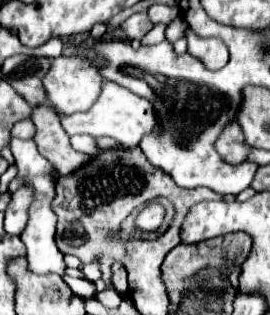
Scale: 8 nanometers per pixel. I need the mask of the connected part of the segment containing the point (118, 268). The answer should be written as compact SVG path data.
M121 263L113 265L113 285L121 293L127 291L127 271L125 271L125 267Z

